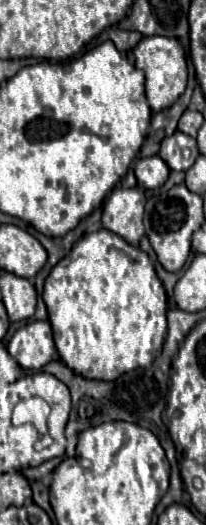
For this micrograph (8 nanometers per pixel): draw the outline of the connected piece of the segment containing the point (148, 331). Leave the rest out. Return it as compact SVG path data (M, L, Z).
M107 229L83 235L75 243L73 251L51 269L43 291L59 357L75 373L87 379L105 381L117 379L127 371L149 367L153 363L162 349L167 333L167 297L149 255Z

